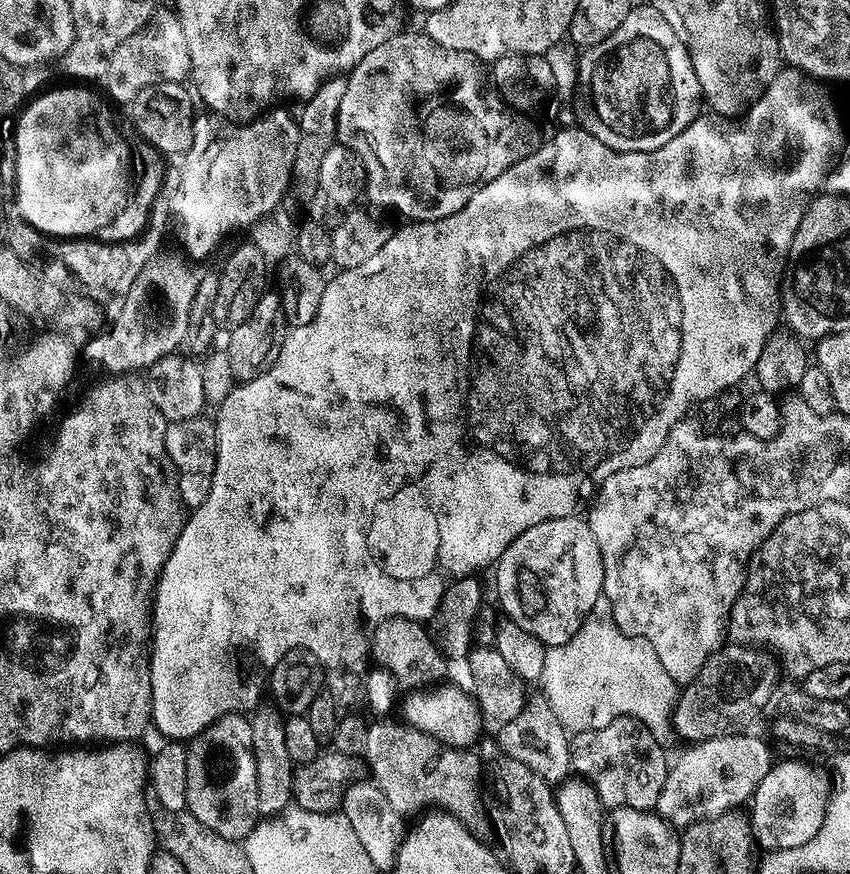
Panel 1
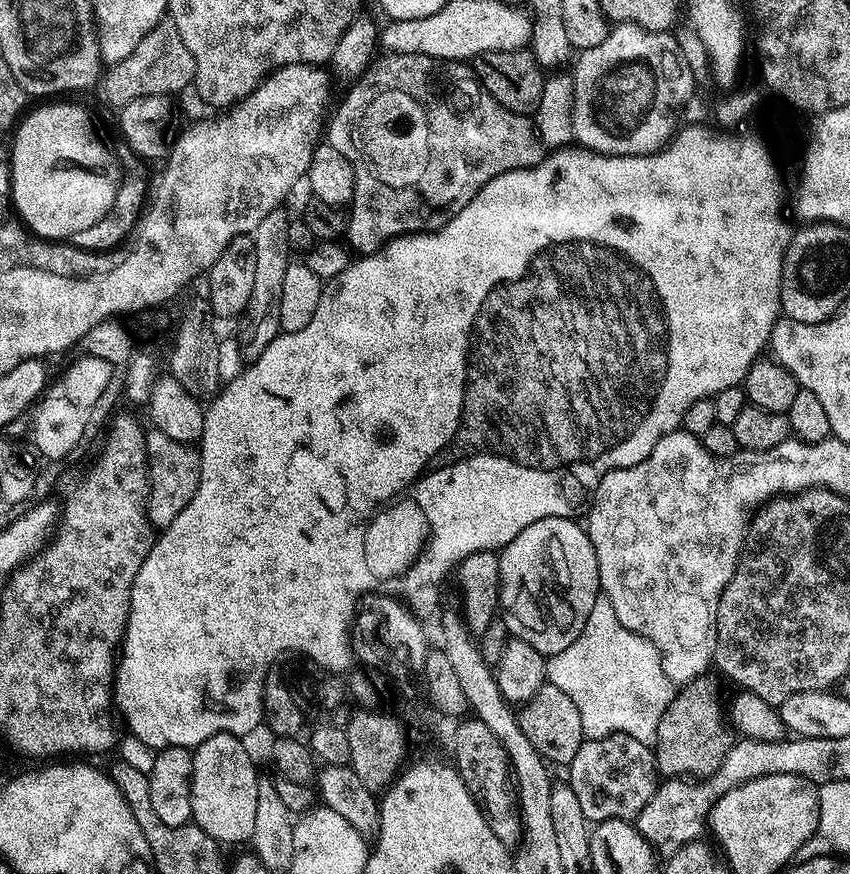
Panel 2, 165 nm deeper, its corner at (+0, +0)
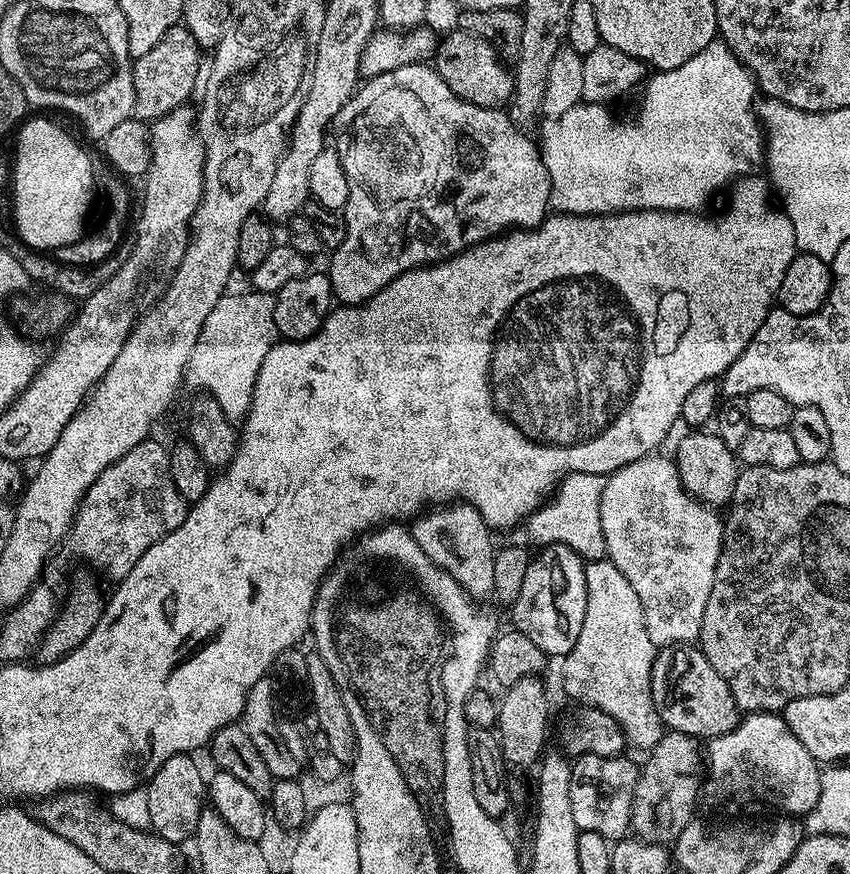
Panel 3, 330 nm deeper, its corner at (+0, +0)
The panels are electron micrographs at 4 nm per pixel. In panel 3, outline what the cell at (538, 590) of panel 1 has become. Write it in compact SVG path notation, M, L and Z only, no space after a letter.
M549 544L541 547L540 552L531 557L528 562L526 576L522 578L522 588L518 590L518 598L510 605L515 631L526 634L538 650L544 652L545 657L563 658L578 642L578 633L582 630L582 618L586 618L586 574L585 561L580 555L561 544Z

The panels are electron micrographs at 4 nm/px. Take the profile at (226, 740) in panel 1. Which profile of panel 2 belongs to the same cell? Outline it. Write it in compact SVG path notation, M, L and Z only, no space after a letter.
M223 732L206 738L192 752L191 823L197 824L221 846L251 841L254 834L261 777L256 776L256 764L244 744L247 743L241 737Z

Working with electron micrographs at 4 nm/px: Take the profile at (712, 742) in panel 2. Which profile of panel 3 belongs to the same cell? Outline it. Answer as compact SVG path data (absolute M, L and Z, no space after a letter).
M665 731L664 736L650 749L649 758L640 768L640 776L636 780L634 802L632 803L631 831L645 844L671 845L686 830L686 826L697 815L696 799L702 796L702 744L690 734Z

